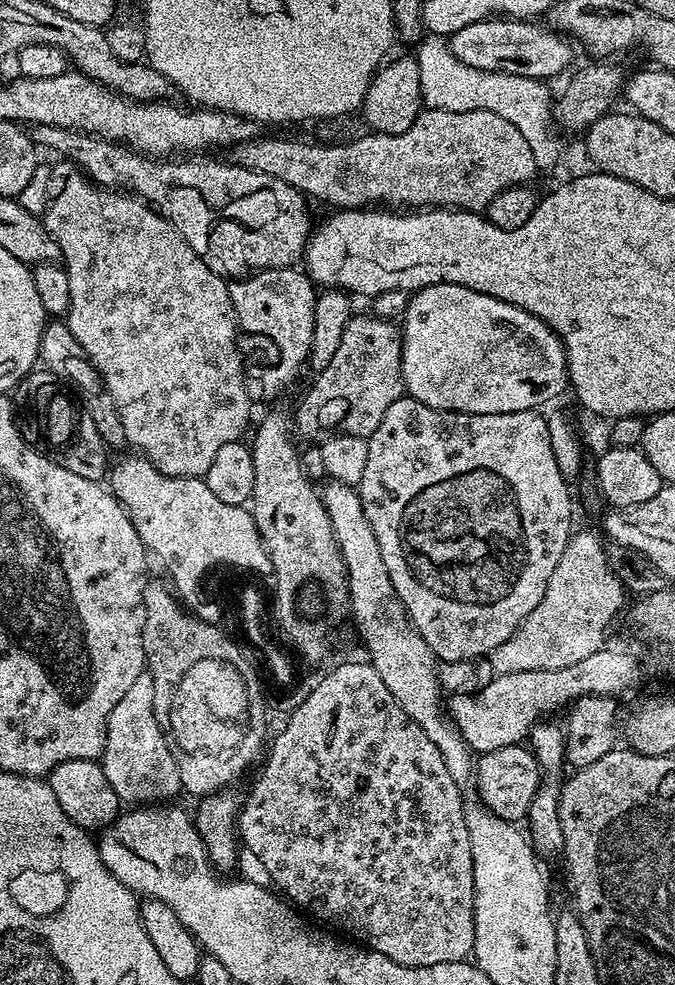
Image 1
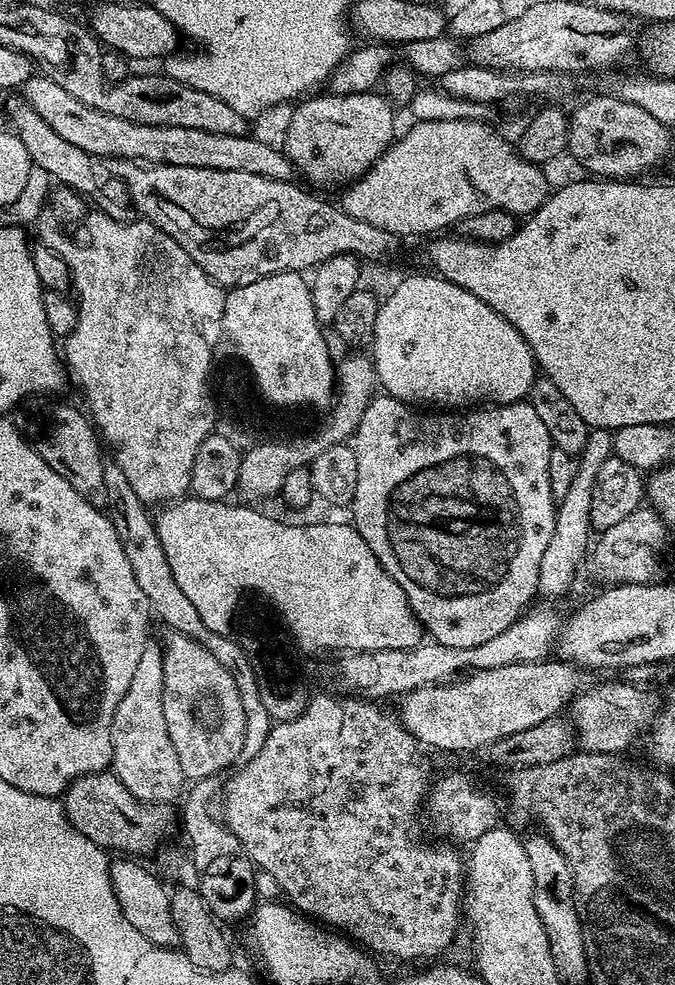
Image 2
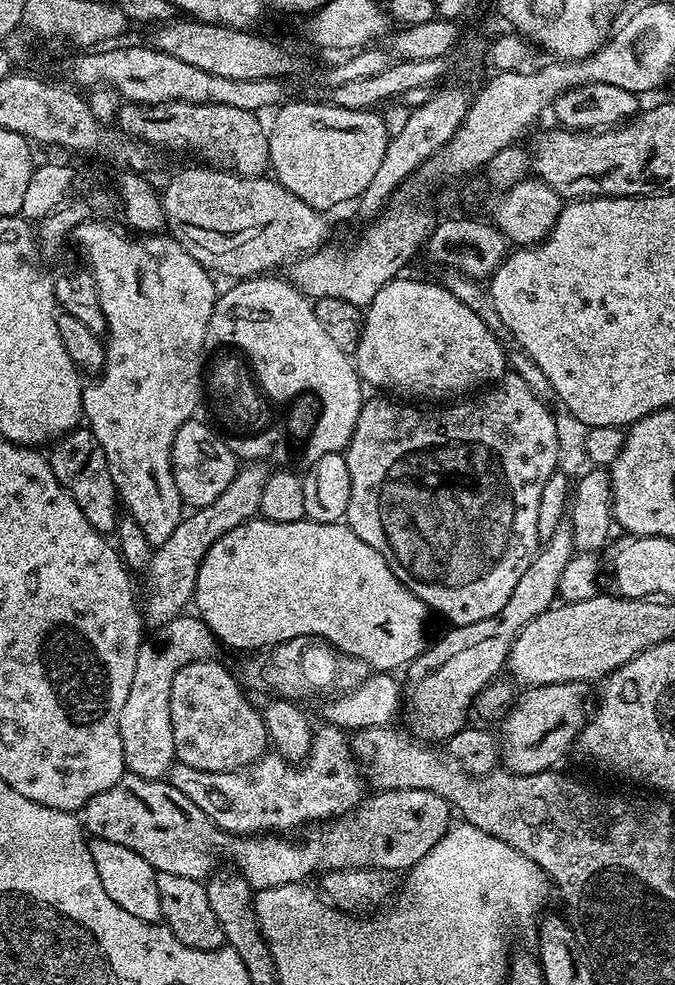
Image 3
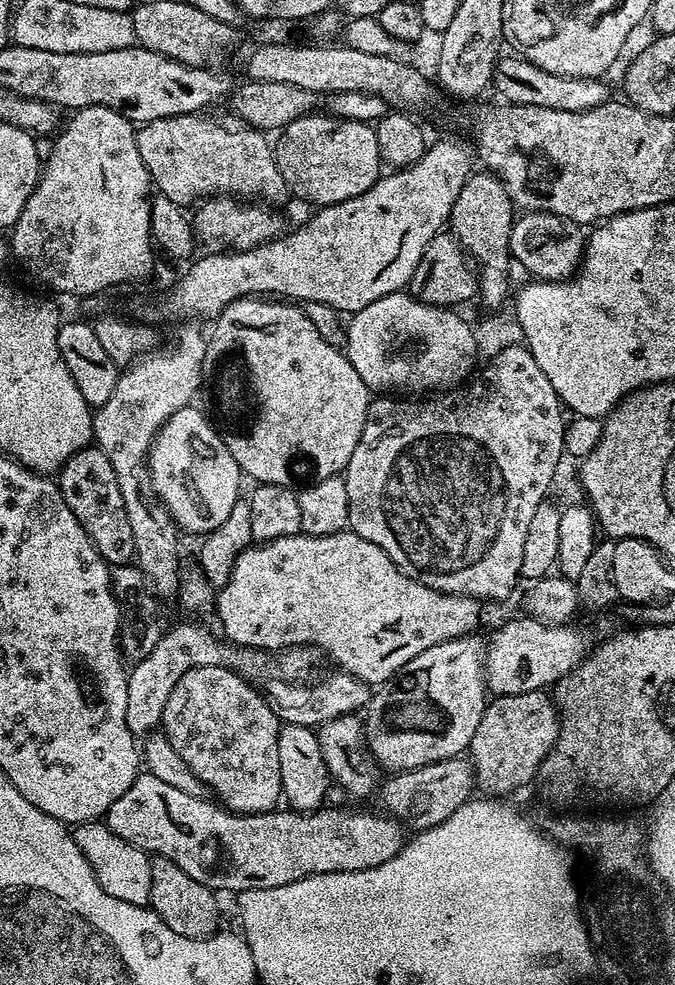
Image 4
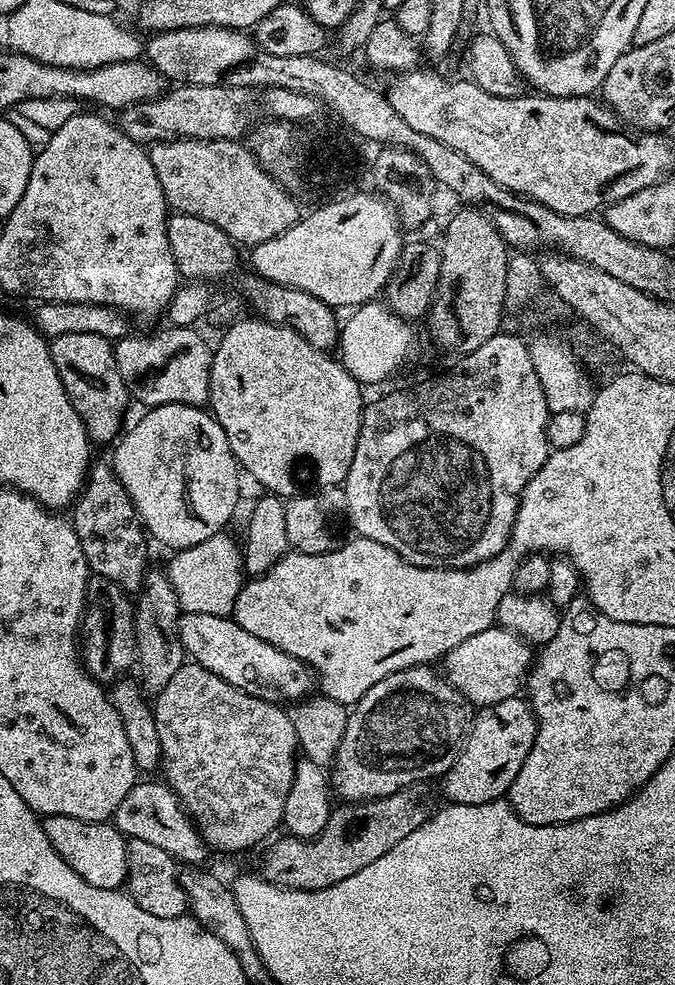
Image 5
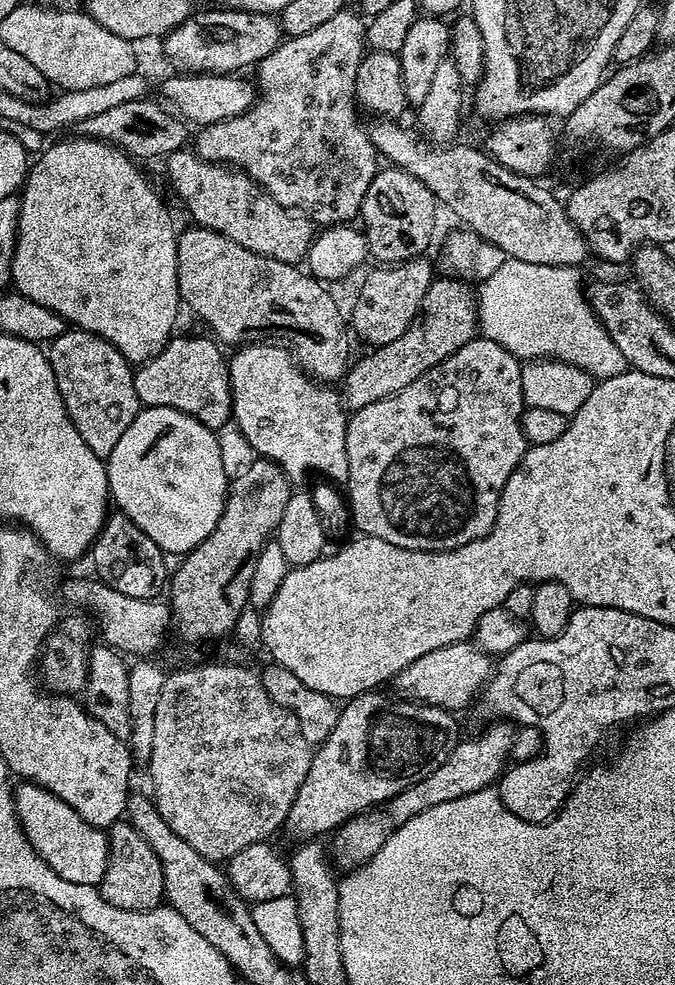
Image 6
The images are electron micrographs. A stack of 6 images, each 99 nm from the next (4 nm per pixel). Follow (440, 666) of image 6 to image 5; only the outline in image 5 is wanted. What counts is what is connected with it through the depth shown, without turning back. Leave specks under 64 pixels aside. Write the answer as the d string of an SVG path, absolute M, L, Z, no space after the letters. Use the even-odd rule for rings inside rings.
M493 626L482 630L482 634L474 634L474 638L466 638L466 642L458 642L458 646L443 657L442 665L454 690L461 692L469 705L482 709L494 702L506 702L511 696L520 696L533 662L533 645L504 628Z

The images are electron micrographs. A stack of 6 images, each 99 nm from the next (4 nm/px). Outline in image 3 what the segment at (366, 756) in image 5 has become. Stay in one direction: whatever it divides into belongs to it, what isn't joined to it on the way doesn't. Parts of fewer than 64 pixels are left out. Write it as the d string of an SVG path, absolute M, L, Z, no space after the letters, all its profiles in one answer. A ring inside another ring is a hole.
M561 526L551 539L543 543L540 551L536 553L534 562L530 562L526 574L522 574L521 581L514 588L514 594L510 594L510 602L506 602L506 606L502 606L498 614L484 618L482 622L449 627L447 629L449 632L437 644L429 643L421 652L420 657L407 665L408 681L406 679L403 681L402 692L406 697L406 712L408 708L409 729L407 728L407 731L415 739L421 742L446 742L453 734L465 728L469 723L468 711L471 708L473 711L480 693L499 677L496 675L500 671L502 673L505 671L508 655L512 653L512 644L518 638L520 631L534 618L538 618L538 614L542 614L547 608L557 603L560 594L560 579L573 558L571 527Z

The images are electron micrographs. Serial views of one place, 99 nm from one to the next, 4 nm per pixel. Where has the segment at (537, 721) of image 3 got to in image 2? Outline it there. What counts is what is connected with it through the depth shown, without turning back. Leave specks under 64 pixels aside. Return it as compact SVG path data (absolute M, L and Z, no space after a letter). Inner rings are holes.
M631 682L623 683L600 684L597 688L588 686L577 692L572 700L570 719L583 751L624 754L640 735L643 737L649 731L650 721L658 704L657 697L655 700L650 693L644 692L648 690Z

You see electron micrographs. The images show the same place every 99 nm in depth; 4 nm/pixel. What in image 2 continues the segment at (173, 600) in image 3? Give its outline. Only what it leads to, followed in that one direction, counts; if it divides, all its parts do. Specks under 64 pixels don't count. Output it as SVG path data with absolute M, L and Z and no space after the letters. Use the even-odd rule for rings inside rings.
M371 355L348 356L341 364L339 361L336 378L338 387L334 392L334 403L313 436L305 440L268 440L265 444L254 445L248 453L245 451L241 455L240 473L235 486L235 491L240 492L241 501L260 502L256 500L268 500L272 495L275 497L290 473L311 466L322 450L330 450L330 446L351 441L355 437L362 414L366 414L366 408L378 392L376 367L372 365Z

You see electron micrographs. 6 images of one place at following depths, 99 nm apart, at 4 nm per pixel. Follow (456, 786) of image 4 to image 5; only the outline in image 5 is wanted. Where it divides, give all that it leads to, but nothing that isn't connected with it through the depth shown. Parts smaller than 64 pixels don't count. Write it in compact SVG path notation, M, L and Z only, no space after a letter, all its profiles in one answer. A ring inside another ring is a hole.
M421 782L377 800L337 803L331 809L325 829L312 839L300 839L289 834L277 835L263 849L265 852L260 860L260 872L264 876L261 877L267 883L277 884L285 890L322 892L326 886L334 886L334 882L341 883L342 878L356 876L362 866L370 866L374 858L382 858L382 854L398 846L402 838L414 834L418 826L431 818L434 805L428 787L427 783Z

